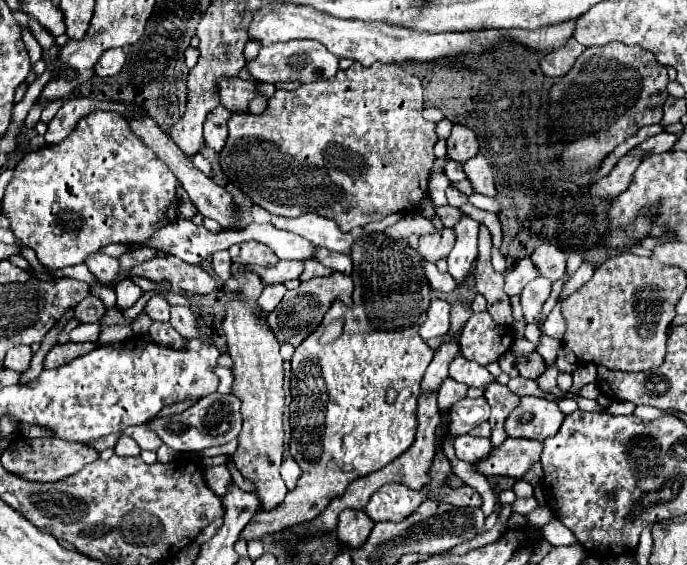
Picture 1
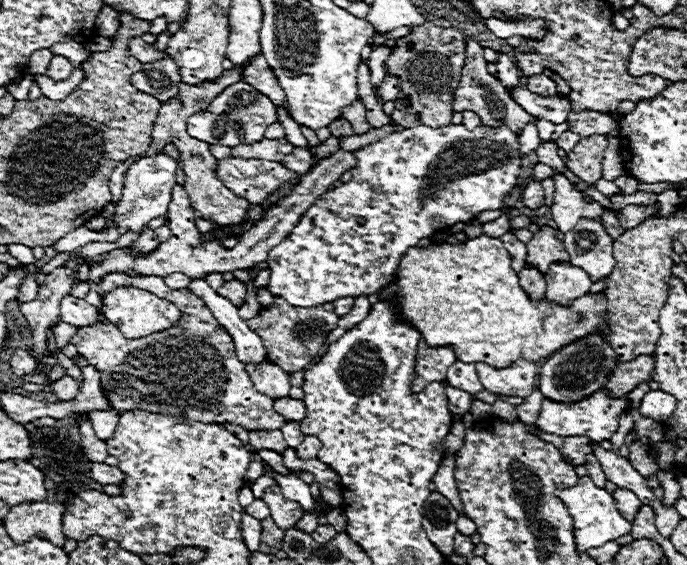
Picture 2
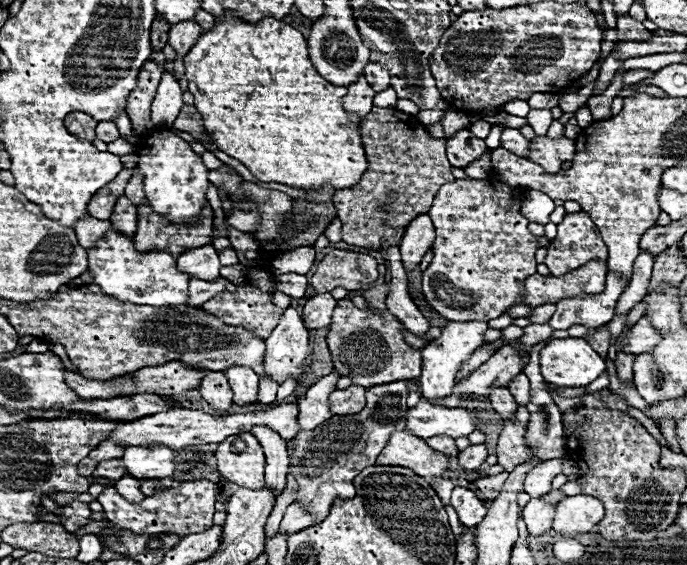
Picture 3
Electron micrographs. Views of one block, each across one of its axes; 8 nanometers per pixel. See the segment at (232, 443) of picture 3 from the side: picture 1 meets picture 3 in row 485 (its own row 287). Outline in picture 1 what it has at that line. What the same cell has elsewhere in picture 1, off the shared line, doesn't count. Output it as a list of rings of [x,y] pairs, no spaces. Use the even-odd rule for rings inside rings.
[[[232,264],[232,278],[238,282],[238,292],[226,302],[226,314],[222,320],[228,354],[234,362],[234,382],[230,394],[242,402],[242,432],[232,458],[244,480],[254,484],[260,508],[270,512],[284,500],[284,494],[288,492],[280,476],[280,462],[284,454],[284,360],[280,356],[280,344],[266,322],[266,314],[256,304],[258,294],[264,290],[264,282],[258,280],[258,274],[242,264]]]

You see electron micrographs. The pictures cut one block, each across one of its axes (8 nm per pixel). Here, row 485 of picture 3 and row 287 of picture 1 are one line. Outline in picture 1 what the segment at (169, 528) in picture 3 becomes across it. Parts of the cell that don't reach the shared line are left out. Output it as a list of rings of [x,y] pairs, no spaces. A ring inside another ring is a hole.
[[[154,258],[150,262],[136,265],[129,271],[126,278],[140,276],[150,280],[170,280],[174,288],[196,292],[196,294],[208,294],[214,290],[216,282],[214,278],[202,268],[194,264],[186,264],[180,258]]]

